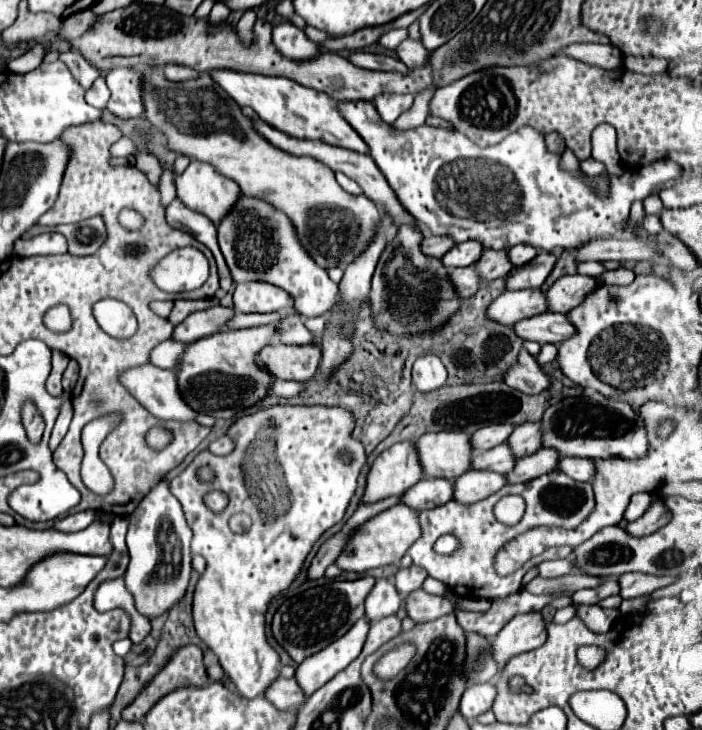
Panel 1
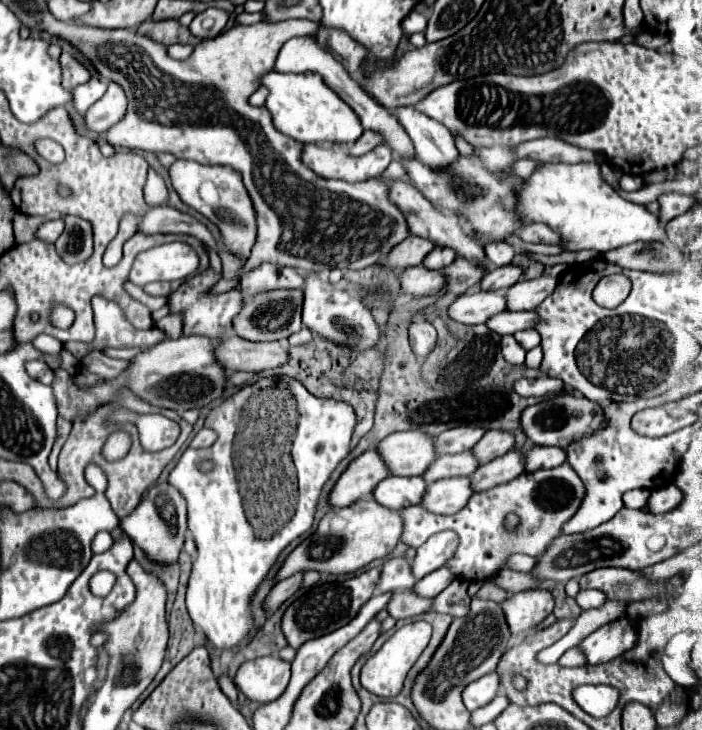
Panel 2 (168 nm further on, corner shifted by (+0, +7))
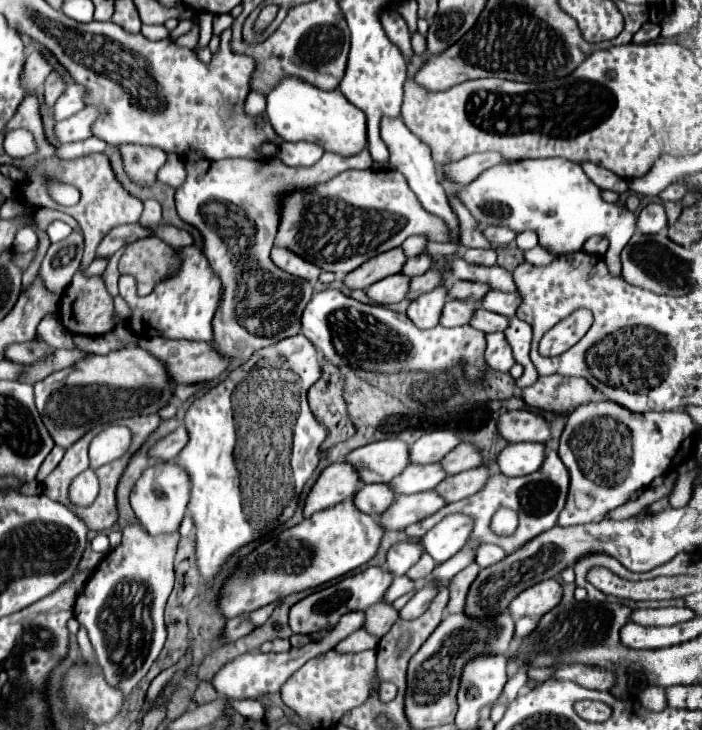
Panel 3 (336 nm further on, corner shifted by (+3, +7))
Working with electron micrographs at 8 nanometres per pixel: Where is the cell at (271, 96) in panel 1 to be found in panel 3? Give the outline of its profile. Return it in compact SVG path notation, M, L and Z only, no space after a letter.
M286 76L268 94L266 114L276 134L286 142L318 142L326 150L344 156L356 154L366 146L366 116L360 108L348 102L340 90L326 92L304 82L302 78Z

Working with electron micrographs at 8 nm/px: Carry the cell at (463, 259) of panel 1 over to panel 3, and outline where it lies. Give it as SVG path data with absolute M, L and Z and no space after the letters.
M428 254L414 256L414 258L410 258L410 260L404 264L402 274L412 276L412 278L414 278L414 276L420 276L420 274L424 274L424 272L428 272L428 270L430 270L432 262L434 262L434 258L432 258L432 256L428 256Z

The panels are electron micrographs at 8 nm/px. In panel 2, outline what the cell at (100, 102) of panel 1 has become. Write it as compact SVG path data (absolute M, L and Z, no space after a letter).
M93 76L89 82L81 84L73 90L73 106L79 114L85 114L91 104L95 104L107 90L107 84L101 82L97 76Z

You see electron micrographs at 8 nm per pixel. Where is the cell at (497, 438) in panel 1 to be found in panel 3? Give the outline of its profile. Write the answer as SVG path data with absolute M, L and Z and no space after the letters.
M432 430L416 440L410 448L410 460L416 464L440 462L452 448L460 444L460 438L448 430Z

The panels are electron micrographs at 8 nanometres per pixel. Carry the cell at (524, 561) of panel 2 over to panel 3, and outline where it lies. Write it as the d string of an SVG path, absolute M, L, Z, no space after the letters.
M490 544L490 546L480 546L478 548L478 554L476 554L476 564L480 566L480 568L486 568L486 566L492 566L492 564L498 564L500 560L504 560L504 556L506 556L506 550L502 550L500 546L494 546L494 544Z

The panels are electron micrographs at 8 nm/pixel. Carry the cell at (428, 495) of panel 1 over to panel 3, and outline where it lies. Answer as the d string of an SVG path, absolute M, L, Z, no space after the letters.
M364 484L354 496L356 508L372 516L384 514L392 506L392 500L396 500L396 494L386 484Z

